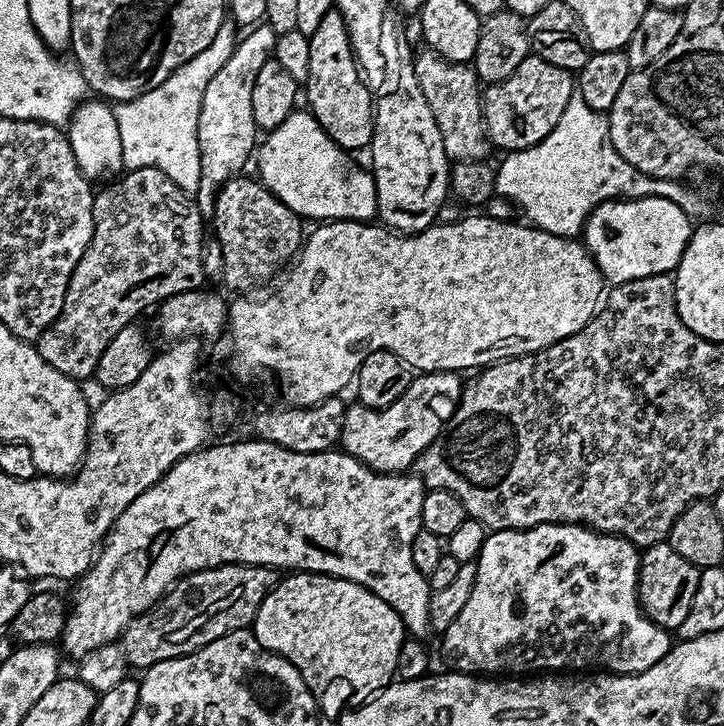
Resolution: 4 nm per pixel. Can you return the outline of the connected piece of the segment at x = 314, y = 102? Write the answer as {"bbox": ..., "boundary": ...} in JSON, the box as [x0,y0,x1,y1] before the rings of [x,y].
{"bbox":[306,10,374,150],"boundary":[[[335,10],[328,12],[314,34],[308,37],[308,45],[310,70],[306,81],[309,104],[307,107],[313,118],[338,147],[345,150],[367,149],[372,142],[374,97],[362,79],[342,14]]]}

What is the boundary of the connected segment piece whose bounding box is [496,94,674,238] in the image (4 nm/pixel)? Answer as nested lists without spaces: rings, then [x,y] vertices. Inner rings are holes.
[[[573,94],[566,110],[562,110],[562,118],[558,118],[558,126],[554,126],[554,130],[550,130],[542,142],[523,148],[520,152],[507,153],[503,158],[505,160],[496,168],[496,196],[513,200],[524,211],[523,219],[529,225],[555,236],[579,237],[584,231],[588,216],[605,200],[642,196],[669,197],[674,188],[673,181],[656,180],[630,166],[630,162],[626,162],[610,142],[605,113],[590,110],[590,106],[586,106],[579,94]]]

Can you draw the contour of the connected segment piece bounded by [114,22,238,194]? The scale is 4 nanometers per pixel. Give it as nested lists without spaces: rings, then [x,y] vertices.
[[[224,23],[218,34],[214,34],[214,42],[210,42],[210,46],[202,50],[202,54],[194,54],[190,62],[178,66],[178,70],[174,70],[174,74],[170,74],[170,78],[166,78],[162,86],[154,86],[154,90],[138,98],[115,105],[118,134],[122,134],[125,169],[157,168],[182,191],[196,193],[199,186],[199,110],[202,109],[202,98],[210,78],[234,54],[238,41],[235,30],[237,31],[231,23]]]

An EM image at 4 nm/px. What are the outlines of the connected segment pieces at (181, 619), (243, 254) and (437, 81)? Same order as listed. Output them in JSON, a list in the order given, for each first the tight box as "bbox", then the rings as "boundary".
[{"bbox":[118,564,278,670],"boundary":[[[223,564],[217,568],[207,568],[206,570],[198,570],[197,572],[191,572],[189,576],[182,576],[167,592],[161,596],[159,602],[155,604],[153,608],[147,608],[140,616],[135,616],[126,626],[124,635],[120,637],[118,643],[120,649],[124,651],[124,657],[128,660],[129,665],[133,669],[140,668],[139,670],[147,670],[150,666],[154,666],[158,662],[163,660],[169,660],[170,658],[178,658],[179,656],[185,656],[191,652],[196,652],[202,646],[206,646],[210,642],[214,642],[218,638],[222,638],[226,634],[230,634],[234,630],[239,628],[248,628],[252,621],[256,618],[256,611],[258,606],[262,606],[262,602],[266,598],[266,594],[270,594],[270,590],[275,588],[278,583],[277,569],[267,568],[265,564]]]},{"bbox":[210,174,306,294],"boundary":[[[248,174],[235,175],[221,186],[210,224],[216,227],[216,240],[220,243],[224,284],[228,288],[237,288],[240,294],[251,293],[248,292],[251,288],[268,279],[271,281],[281,271],[279,268],[299,253],[306,239],[301,217],[265,188],[259,179],[251,180]]]},{"bbox":[414,51,490,161],"boundary":[[[417,51],[414,56],[416,77],[422,86],[422,94],[426,94],[426,106],[430,106],[434,122],[438,122],[442,146],[449,161],[485,159],[489,155],[487,152],[490,149],[490,139],[488,128],[484,124],[482,81],[476,76],[475,68],[471,63],[450,62],[437,52],[423,51]]]}]

